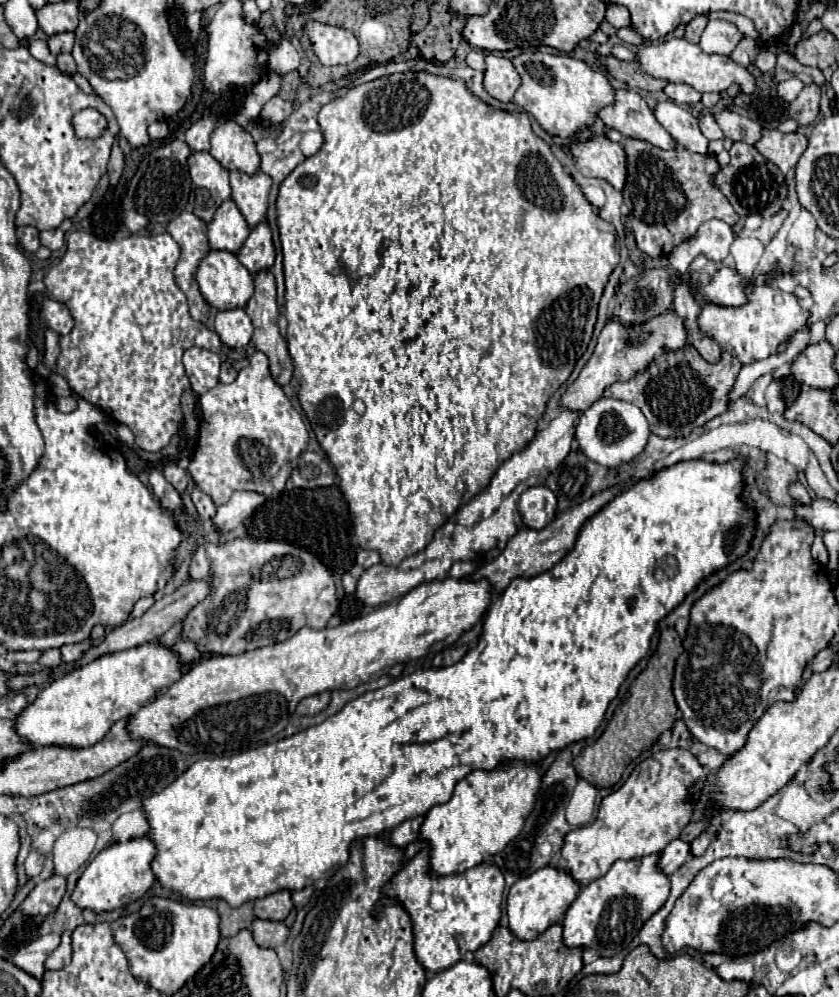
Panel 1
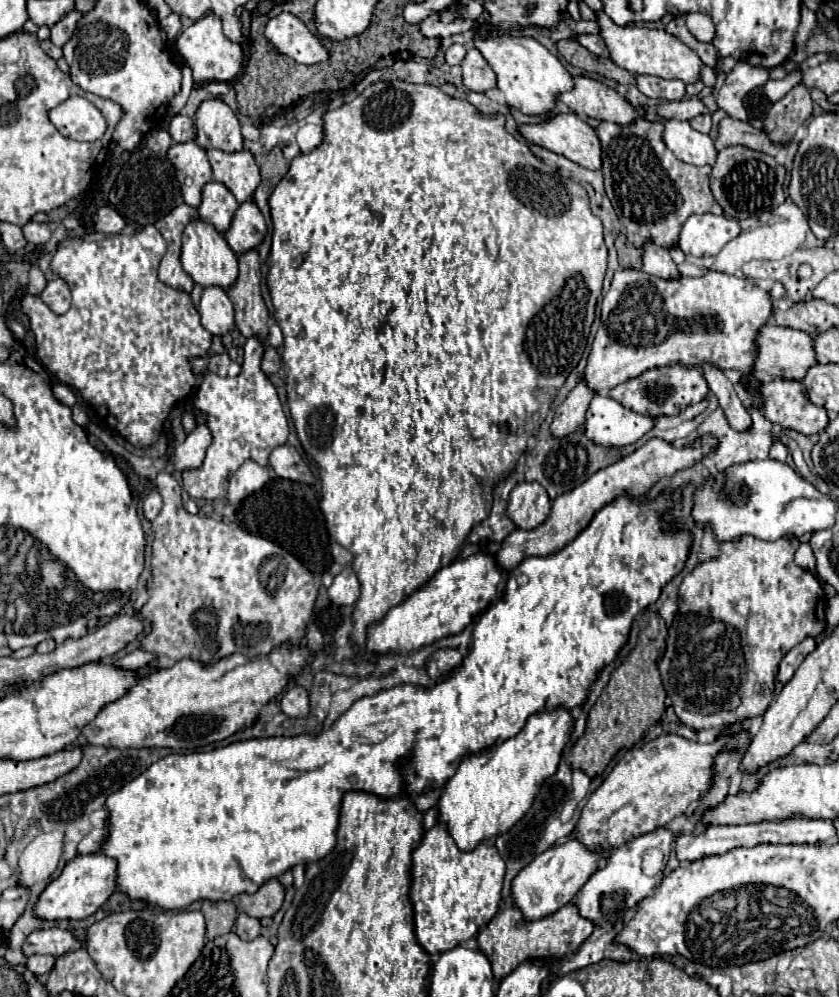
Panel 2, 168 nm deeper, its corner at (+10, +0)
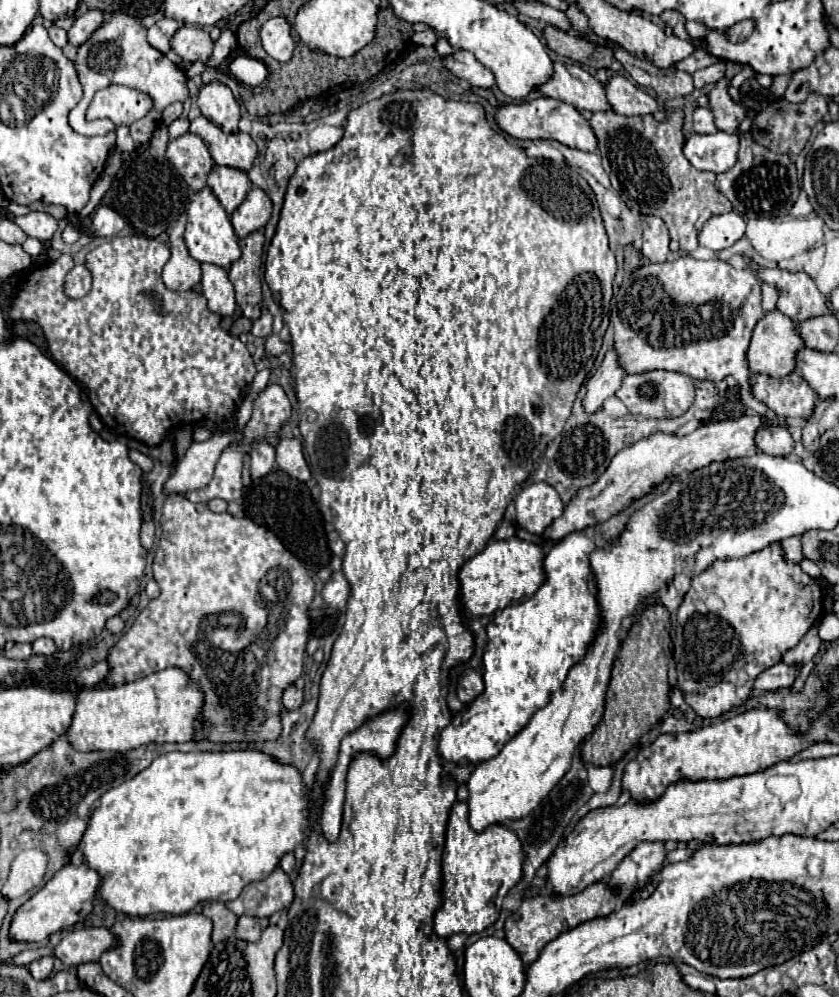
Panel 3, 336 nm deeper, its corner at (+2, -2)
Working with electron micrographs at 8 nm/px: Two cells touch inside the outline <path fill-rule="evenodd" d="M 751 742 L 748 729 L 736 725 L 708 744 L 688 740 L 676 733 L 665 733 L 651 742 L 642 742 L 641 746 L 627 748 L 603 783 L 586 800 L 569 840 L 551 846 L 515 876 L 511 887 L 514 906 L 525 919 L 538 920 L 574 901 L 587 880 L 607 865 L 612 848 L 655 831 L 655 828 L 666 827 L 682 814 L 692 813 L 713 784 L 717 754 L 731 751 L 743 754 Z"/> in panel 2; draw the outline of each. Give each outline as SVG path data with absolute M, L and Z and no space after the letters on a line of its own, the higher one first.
M736 725L708 744L688 740L676 733L665 733L651 742L642 742L641 746L627 748L627 752L619 758L619 762L615 764L603 783L586 800L572 835L591 850L612 850L626 844L632 838L655 831L655 828L666 827L674 818L692 813L698 802L702 800L703 794L707 793L713 784L714 761L717 754L731 751L739 751L743 754L751 742L752 735L748 729L744 725Z
M569 835L565 844L557 844L539 854L530 864L519 871L512 881L514 906L525 915L525 919L538 920L557 912L565 904L574 901L575 895L597 870L607 865L610 849L591 850L580 840Z

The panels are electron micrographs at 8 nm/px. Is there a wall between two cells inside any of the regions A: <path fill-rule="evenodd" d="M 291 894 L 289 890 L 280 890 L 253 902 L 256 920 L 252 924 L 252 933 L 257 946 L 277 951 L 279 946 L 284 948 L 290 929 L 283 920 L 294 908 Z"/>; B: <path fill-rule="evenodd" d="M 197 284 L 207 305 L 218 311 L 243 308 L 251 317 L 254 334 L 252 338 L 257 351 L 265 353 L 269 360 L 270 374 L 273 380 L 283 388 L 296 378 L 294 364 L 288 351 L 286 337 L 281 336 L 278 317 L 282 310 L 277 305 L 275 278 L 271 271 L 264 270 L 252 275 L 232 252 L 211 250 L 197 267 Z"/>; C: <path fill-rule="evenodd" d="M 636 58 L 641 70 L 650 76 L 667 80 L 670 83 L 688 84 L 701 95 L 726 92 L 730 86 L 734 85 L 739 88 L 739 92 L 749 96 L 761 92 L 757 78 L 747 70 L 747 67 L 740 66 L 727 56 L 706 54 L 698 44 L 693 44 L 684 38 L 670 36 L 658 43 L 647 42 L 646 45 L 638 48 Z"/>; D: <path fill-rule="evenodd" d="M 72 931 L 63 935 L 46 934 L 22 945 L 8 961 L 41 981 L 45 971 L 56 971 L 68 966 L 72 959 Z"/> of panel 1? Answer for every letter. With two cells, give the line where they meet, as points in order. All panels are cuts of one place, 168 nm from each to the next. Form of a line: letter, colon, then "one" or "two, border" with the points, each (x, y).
A: two, border (256, 918), (269, 919), (282, 922)
B: two, border (254, 275), (253, 293), (246, 303), (246, 308)
C: one
D: two, border (60, 935), (58, 944), (44, 961), (46, 970)

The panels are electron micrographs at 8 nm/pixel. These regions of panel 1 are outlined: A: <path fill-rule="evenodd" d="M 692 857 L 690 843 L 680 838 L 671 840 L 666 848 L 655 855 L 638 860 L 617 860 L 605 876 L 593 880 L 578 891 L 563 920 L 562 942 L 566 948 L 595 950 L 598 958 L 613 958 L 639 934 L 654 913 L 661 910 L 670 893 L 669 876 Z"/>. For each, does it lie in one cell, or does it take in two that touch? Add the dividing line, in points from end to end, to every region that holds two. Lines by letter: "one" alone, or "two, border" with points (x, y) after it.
A: two, border (660, 853), (656, 865), (667, 877)

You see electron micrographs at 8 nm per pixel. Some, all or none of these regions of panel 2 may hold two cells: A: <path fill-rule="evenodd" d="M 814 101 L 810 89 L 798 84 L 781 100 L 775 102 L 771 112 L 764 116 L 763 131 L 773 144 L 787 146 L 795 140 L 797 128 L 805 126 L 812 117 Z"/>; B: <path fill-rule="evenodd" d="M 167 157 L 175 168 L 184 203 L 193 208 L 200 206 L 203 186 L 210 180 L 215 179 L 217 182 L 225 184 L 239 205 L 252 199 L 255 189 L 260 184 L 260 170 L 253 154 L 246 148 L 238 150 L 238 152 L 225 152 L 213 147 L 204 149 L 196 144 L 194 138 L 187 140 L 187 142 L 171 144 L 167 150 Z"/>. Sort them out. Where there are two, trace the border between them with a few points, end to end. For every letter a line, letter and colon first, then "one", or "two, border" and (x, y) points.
A: one
B: two, border (206, 149), (205, 152), (213, 179)

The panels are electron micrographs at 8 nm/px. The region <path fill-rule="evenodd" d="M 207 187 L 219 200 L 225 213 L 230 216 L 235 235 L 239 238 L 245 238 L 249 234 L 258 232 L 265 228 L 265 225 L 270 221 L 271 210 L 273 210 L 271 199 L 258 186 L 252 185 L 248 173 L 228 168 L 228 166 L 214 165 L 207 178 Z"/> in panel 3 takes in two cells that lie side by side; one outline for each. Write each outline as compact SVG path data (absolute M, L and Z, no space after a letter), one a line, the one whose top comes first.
M214 165L207 178L207 187L219 200L225 209L225 213L231 216L247 198L252 183L249 180L248 173L243 173L242 170Z
M252 185L251 190L248 190L247 198L230 216L235 235L245 238L265 228L271 219L271 210L273 210L271 204L267 194L258 186Z

